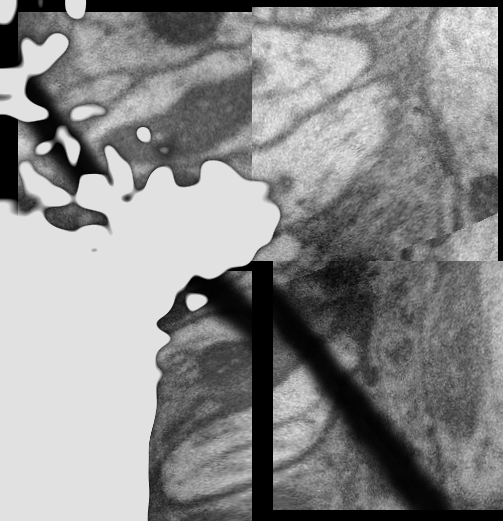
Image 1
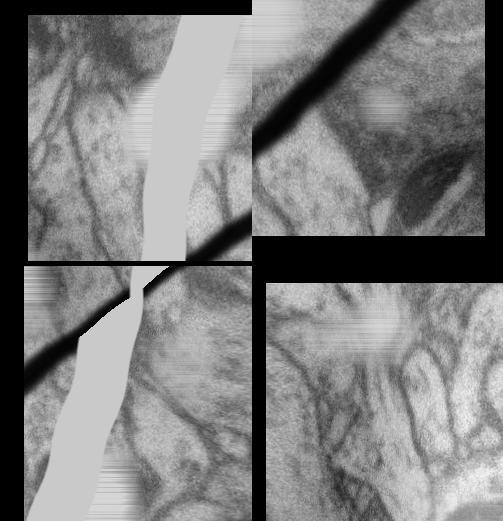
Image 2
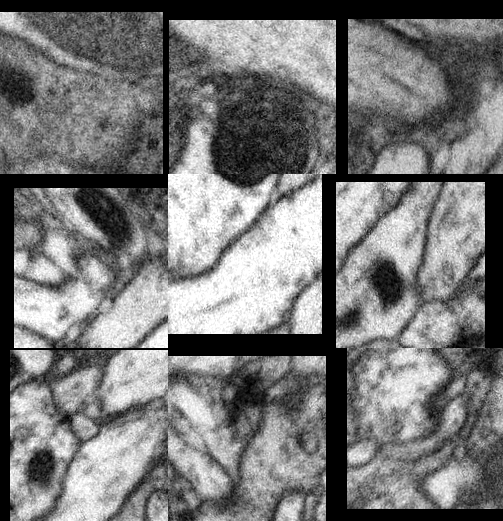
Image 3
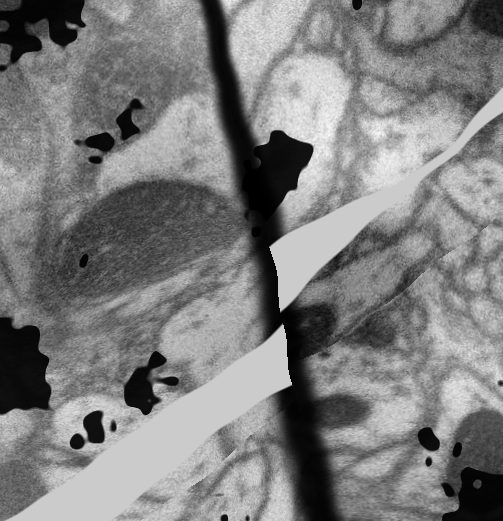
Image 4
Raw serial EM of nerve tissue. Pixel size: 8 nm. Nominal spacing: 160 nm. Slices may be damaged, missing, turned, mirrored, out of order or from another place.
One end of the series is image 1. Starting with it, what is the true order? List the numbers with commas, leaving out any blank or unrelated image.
1, 2, 3, 4

